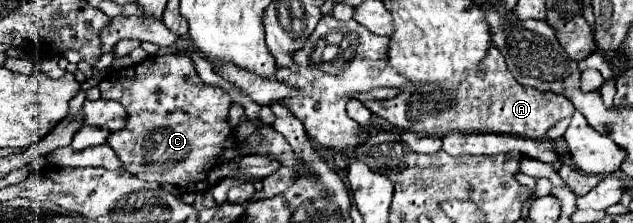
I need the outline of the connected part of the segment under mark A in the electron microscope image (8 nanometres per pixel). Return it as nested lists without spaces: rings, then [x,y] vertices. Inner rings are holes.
[[[497,47],[489,49],[489,55],[471,71],[463,81],[447,81],[447,85],[413,85],[407,83],[403,93],[391,101],[367,101],[365,107],[387,119],[399,129],[409,129],[419,135],[445,135],[451,131],[461,133],[499,133],[529,139],[543,139],[547,131],[573,115],[573,103],[557,93],[523,87],[507,71],[505,59]]]

